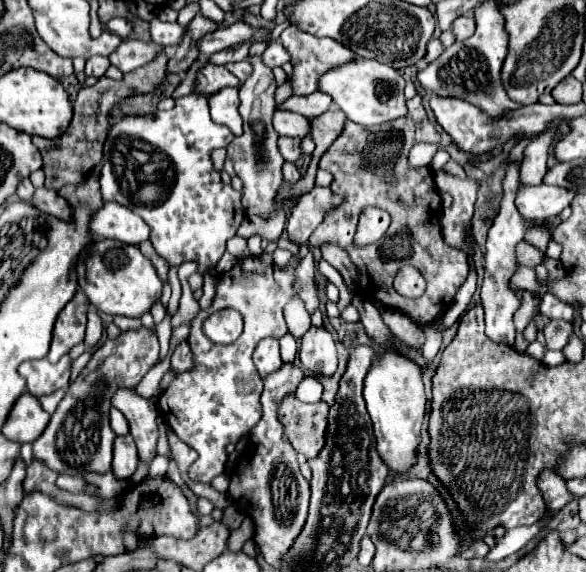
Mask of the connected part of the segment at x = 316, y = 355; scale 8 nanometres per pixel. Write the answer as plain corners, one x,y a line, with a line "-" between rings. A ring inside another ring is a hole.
311,326
301,338
299,348
301,364
311,374
333,374
337,370
335,340
323,326

